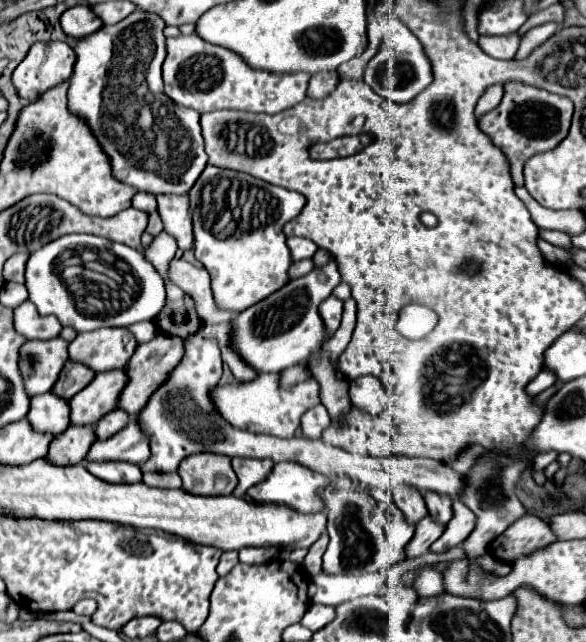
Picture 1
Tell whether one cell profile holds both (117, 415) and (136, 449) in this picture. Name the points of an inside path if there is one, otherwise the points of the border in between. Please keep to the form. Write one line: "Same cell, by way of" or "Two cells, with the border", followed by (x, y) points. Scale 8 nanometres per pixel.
Two cells, with the border (98, 440), (107, 440), (108, 438), (114, 436), (116, 432), (120, 432), (122, 428), (125, 428), (128, 425), (128, 422), (130, 421), (130, 415)

